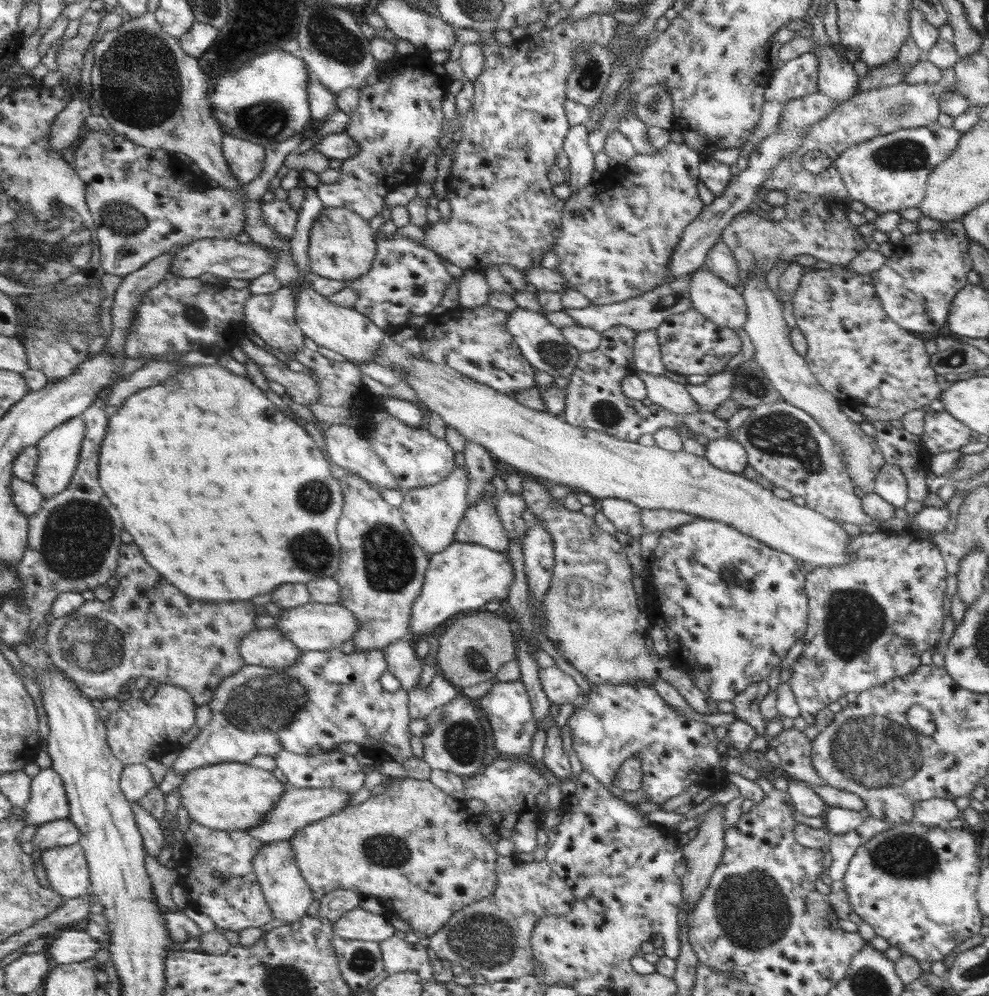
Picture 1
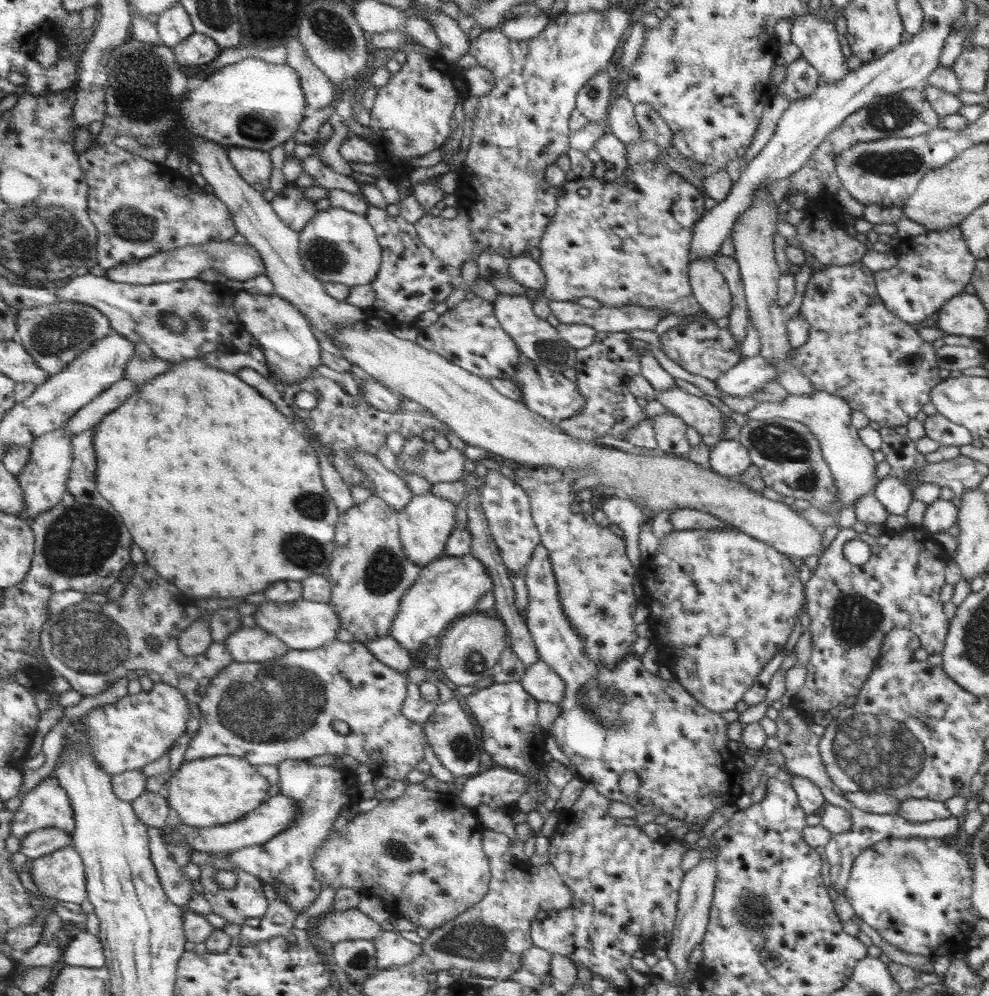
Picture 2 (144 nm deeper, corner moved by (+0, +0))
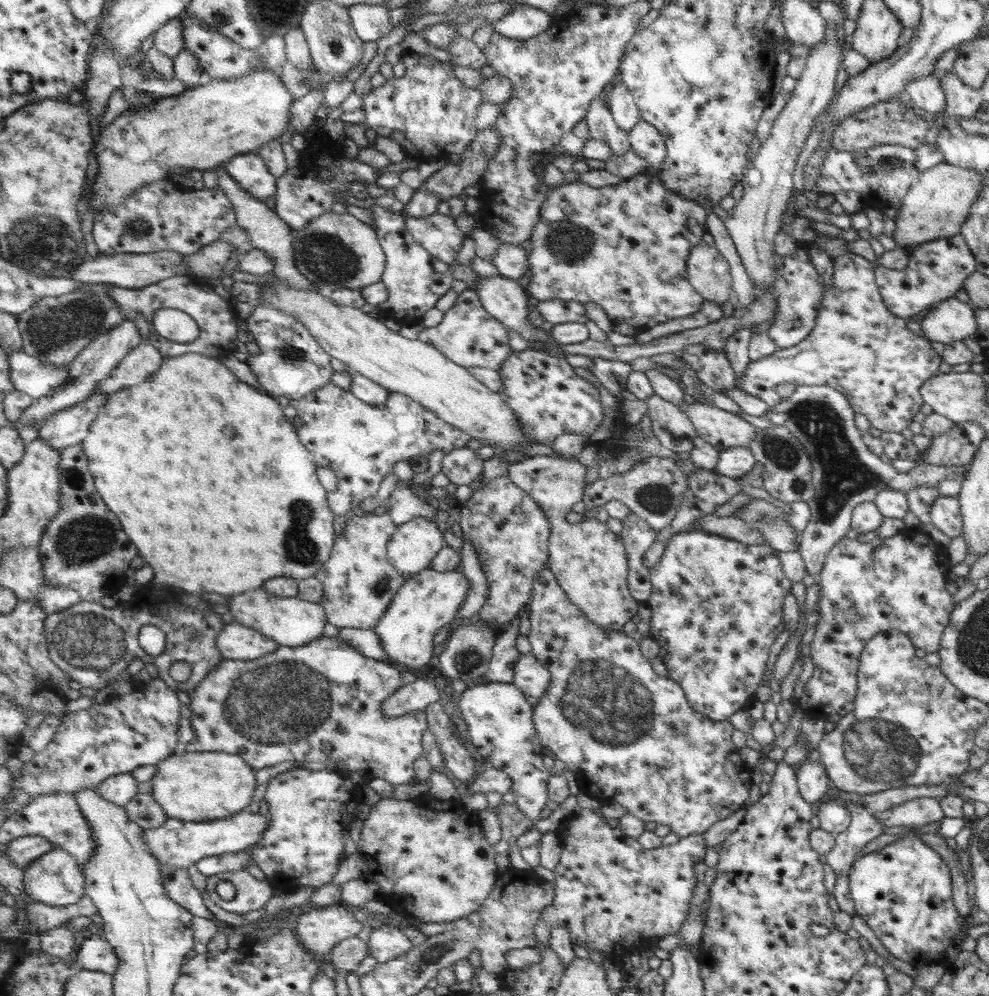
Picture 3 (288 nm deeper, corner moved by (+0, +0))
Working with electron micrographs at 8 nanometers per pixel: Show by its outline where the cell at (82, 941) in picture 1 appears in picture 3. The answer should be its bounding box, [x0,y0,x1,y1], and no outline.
[73,934,121,974]

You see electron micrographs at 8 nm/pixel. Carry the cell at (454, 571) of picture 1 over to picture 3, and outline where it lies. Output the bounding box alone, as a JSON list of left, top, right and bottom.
[377,570,471,674]

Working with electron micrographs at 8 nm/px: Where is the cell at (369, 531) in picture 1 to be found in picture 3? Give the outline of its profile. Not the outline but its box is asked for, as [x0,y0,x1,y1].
[317,512,409,630]

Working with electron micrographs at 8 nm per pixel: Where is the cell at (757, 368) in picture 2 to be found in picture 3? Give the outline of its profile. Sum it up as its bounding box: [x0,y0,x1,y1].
[735,252,943,434]

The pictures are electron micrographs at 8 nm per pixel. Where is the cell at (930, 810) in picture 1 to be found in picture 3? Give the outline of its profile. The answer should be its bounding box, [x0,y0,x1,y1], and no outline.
[873,798,945,828]

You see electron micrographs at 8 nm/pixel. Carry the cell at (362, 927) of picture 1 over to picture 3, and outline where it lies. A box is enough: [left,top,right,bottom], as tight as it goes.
[295,904,363,956]

